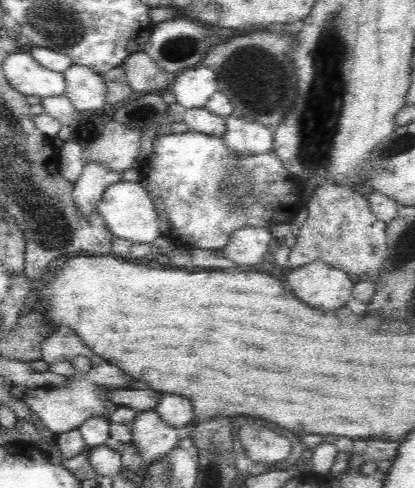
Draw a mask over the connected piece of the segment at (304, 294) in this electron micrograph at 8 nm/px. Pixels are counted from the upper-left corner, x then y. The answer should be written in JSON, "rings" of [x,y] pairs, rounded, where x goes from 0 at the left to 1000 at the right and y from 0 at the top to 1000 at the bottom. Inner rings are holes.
{"rings":[[[776,531],[730,541],[694,561],[694,586],[708,607],[776,635],[829,627],[846,611],[853,584],[836,557],[800,547]]]}

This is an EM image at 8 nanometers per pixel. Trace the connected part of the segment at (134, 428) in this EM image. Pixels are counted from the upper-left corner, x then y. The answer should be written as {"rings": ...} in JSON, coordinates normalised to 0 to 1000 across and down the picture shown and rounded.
{"rings":[[[373,840],[328,850],[316,869],[318,906],[349,953],[402,936],[424,918],[436,883],[393,865]]]}

